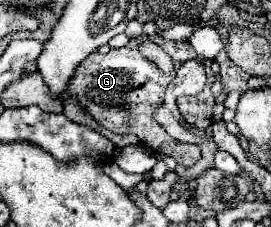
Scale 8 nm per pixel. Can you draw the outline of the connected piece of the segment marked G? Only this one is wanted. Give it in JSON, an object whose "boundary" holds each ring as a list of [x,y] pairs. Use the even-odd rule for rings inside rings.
{"boundary":[[[142,34],[120,49],[110,49],[106,55],[90,53],[78,67],[68,83],[68,95],[76,101],[108,131],[118,135],[136,135],[141,143],[150,147],[156,155],[168,155],[178,165],[192,167],[200,159],[200,147],[190,143],[180,143],[164,131],[164,127],[152,121],[154,109],[164,103],[164,91],[172,79],[172,73],[162,73],[150,59],[142,57],[138,47],[147,36]]]}

